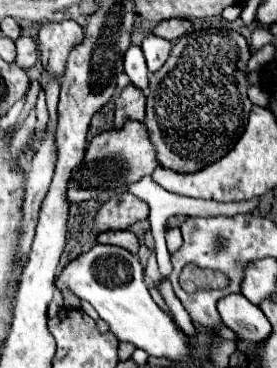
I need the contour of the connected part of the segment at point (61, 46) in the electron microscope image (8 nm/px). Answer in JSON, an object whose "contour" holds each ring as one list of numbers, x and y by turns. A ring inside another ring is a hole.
{"contour":[[74,21,62,23,48,23,42,25,38,31,38,45,40,45,40,61,46,73,54,73,60,77,66,71,66,61,70,49,82,41,82,27]]}

